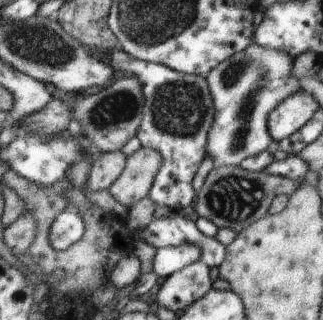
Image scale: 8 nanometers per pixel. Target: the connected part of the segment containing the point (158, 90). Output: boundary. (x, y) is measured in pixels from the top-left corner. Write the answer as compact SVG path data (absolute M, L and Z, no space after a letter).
M120 47L104 53L111 57L110 64L117 73L138 77L142 87L145 105L137 138L142 146L159 150L163 156L162 168L155 178L149 197L158 206L190 213L198 196L192 182L204 162L207 138L216 116L207 78L133 57Z

